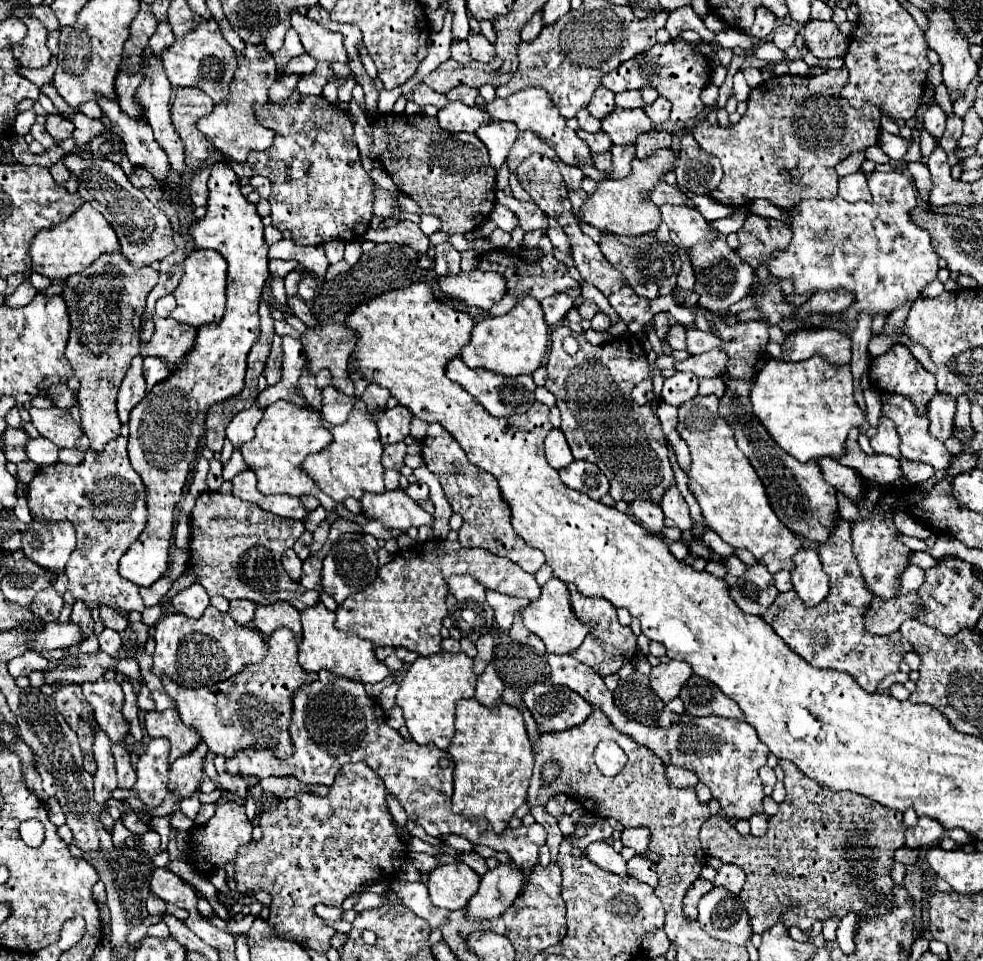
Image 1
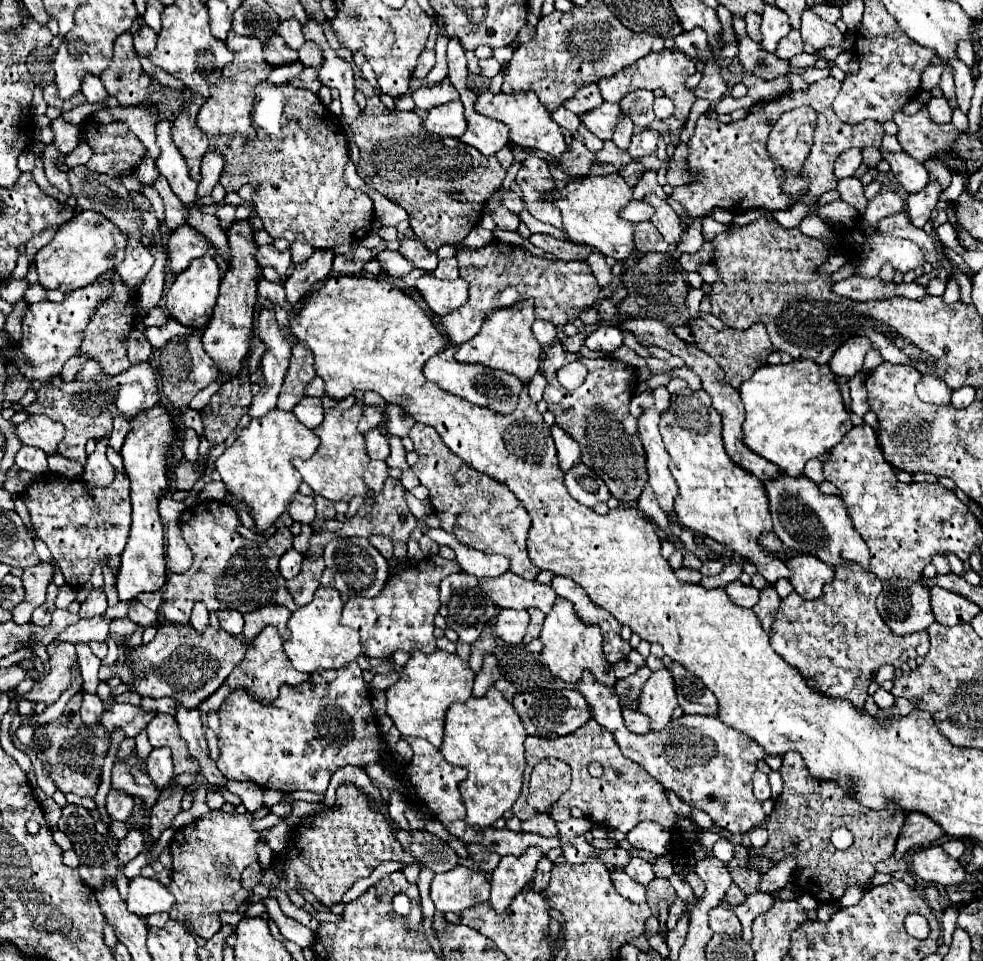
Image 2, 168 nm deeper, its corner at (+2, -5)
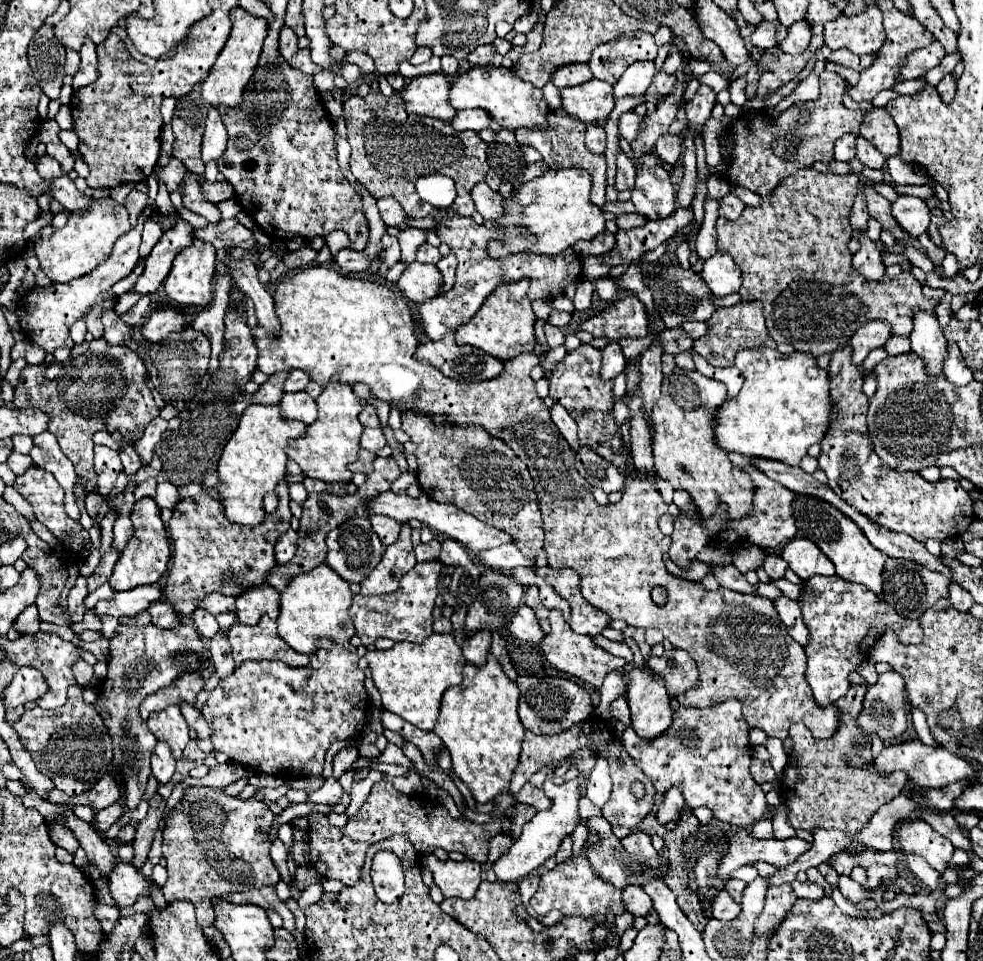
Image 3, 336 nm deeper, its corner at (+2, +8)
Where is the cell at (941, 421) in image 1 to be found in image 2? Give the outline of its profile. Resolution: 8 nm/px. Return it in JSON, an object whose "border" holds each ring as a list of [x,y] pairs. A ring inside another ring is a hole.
{"border":[[[923,376],[921,384],[917,386],[917,396],[923,402],[935,406],[951,404],[951,390],[947,388],[947,384],[943,384],[943,380],[937,380],[935,376]]]}

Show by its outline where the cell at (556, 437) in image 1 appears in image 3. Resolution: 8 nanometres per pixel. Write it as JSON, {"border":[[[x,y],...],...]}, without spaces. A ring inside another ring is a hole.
{"border":[[[555,405],[551,409],[551,419],[557,425],[557,429],[561,431],[561,435],[567,439],[571,449],[577,451],[581,445],[579,445],[579,437],[577,437],[577,423],[573,421],[573,417],[561,405]]]}

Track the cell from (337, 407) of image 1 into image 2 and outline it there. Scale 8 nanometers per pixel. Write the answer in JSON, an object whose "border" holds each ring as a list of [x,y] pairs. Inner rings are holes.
{"border":[[[305,396],[293,410],[293,414],[299,418],[299,422],[303,422],[307,428],[315,428],[323,422],[323,414],[325,408],[321,404],[321,398],[309,398]]]}

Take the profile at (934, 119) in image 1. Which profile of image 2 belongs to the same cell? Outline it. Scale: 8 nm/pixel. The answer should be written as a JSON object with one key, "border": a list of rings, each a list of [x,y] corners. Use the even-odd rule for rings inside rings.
{"border":[[[931,98],[927,104],[927,112],[935,124],[949,124],[951,122],[951,106],[945,98]]]}

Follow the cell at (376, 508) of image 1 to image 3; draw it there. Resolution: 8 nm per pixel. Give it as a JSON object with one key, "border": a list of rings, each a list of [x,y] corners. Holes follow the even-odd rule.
{"border":[[[513,543],[495,547],[491,551],[481,551],[481,553],[477,553],[477,559],[483,567],[495,567],[501,571],[509,571],[515,567],[535,567],[535,561],[529,559],[527,555],[523,555]]]}

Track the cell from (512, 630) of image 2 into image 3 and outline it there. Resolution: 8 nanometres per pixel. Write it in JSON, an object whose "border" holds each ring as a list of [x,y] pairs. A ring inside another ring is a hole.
{"border":[[[527,605],[517,609],[517,613],[515,613],[513,621],[511,621],[511,633],[517,639],[529,641],[529,643],[539,643],[545,637],[545,633],[543,633],[533,609],[527,607]]]}

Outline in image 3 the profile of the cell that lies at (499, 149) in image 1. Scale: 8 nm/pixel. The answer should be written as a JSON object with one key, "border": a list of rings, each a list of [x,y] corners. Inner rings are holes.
{"border":[[[463,109],[457,111],[455,119],[451,119],[451,125],[455,127],[455,131],[481,131],[485,127],[491,125],[491,117],[487,113],[483,113],[481,109]]]}

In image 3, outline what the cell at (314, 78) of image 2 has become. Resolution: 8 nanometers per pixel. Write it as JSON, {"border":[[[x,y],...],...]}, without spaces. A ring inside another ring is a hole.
{"border":[[[299,49],[297,55],[289,61],[289,65],[291,65],[293,69],[305,71],[305,73],[309,73],[309,75],[315,75],[315,73],[321,71],[321,67],[315,65],[315,63],[311,61],[311,57],[309,57],[309,49]]]}

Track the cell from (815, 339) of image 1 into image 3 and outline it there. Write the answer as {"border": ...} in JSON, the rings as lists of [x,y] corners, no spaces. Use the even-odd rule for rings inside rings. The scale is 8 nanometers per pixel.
{"border":[[[867,321],[865,325],[861,325],[851,337],[853,363],[863,363],[873,349],[885,347],[889,337],[893,337],[893,333],[891,325],[885,321]]]}

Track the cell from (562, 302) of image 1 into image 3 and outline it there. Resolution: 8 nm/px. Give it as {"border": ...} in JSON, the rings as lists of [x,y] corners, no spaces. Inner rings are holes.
{"border":[[[545,323],[545,335],[547,335],[547,347],[549,349],[555,349],[555,347],[559,347],[559,345],[565,343],[563,331],[557,329],[557,327],[553,327],[551,323]]]}

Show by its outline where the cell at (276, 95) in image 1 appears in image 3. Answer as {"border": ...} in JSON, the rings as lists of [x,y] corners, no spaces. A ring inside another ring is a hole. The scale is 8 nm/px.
{"border":[[[283,27],[281,29],[281,39],[279,39],[279,53],[283,55],[283,59],[291,59],[295,53],[299,51],[297,47],[297,35],[291,31],[291,27]]]}

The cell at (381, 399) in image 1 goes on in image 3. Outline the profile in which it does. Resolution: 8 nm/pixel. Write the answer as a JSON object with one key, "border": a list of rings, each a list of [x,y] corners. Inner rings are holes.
{"border":[[[365,405],[361,415],[359,415],[359,421],[363,427],[381,427],[381,421],[377,417],[377,409],[373,405]]]}

